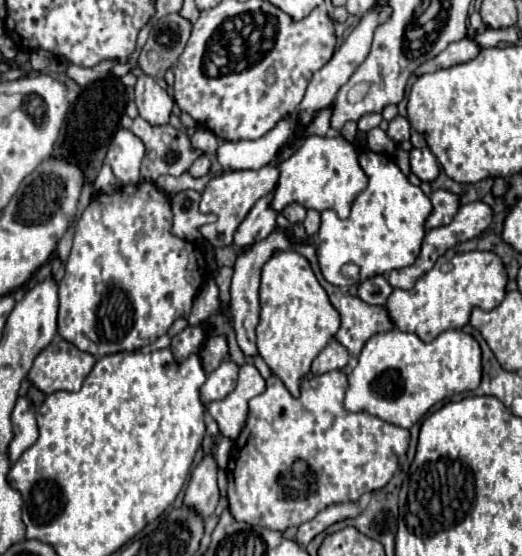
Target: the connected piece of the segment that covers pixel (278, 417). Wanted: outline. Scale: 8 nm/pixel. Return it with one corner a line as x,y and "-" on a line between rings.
330,371
302,381
300,397
294,397
276,375
266,379
266,391
248,403
248,421
234,441
236,455
230,459
226,469
228,505
236,521
284,531
310,521
330,505
356,501
362,493
378,491
388,485
398,469
400,457
408,451
410,431
368,413
346,411
342,405
346,387
348,381
342,371

